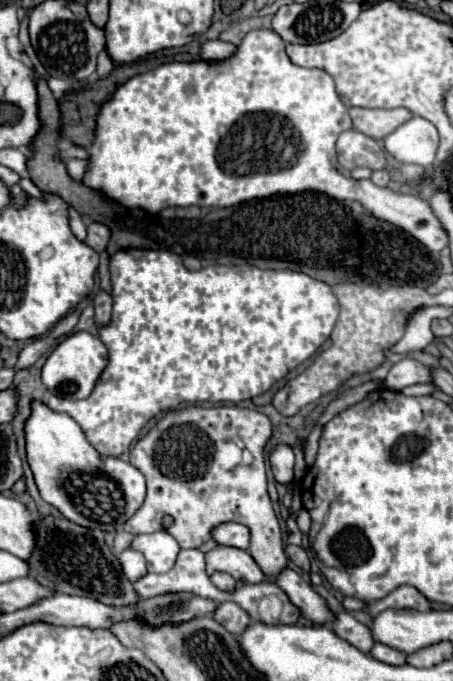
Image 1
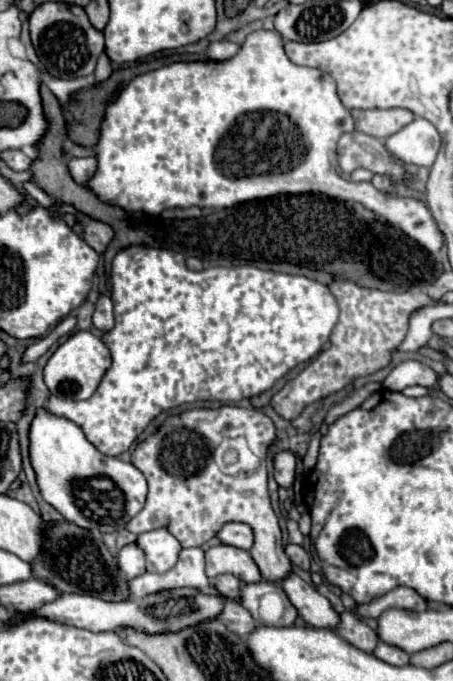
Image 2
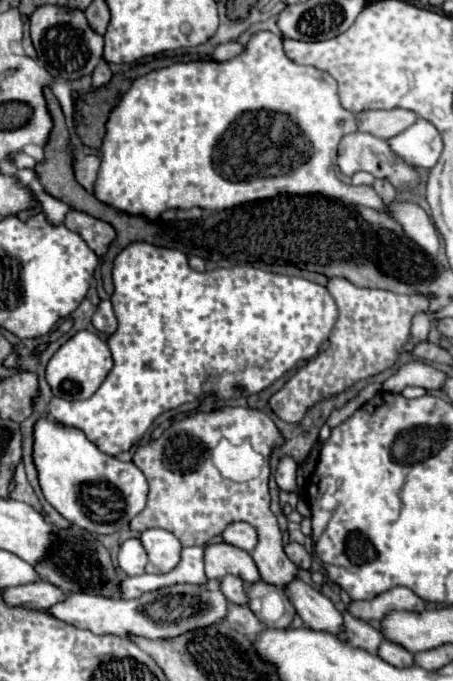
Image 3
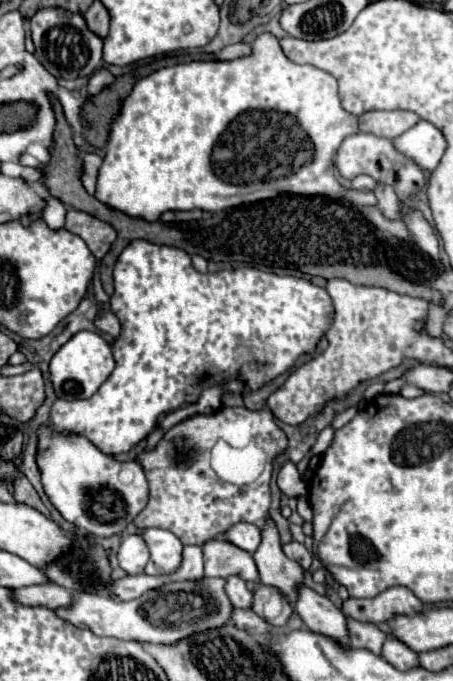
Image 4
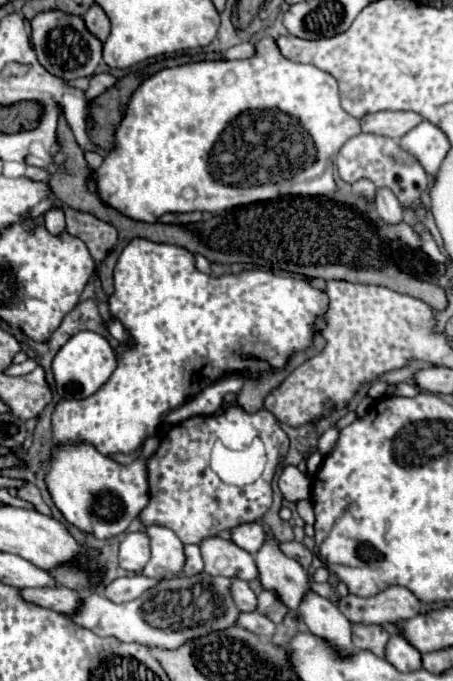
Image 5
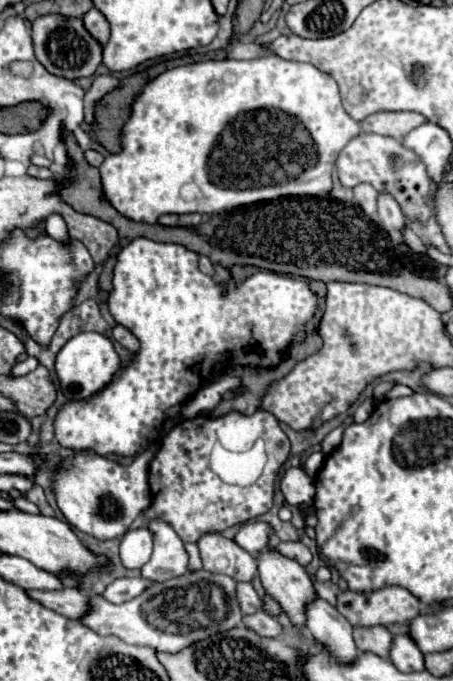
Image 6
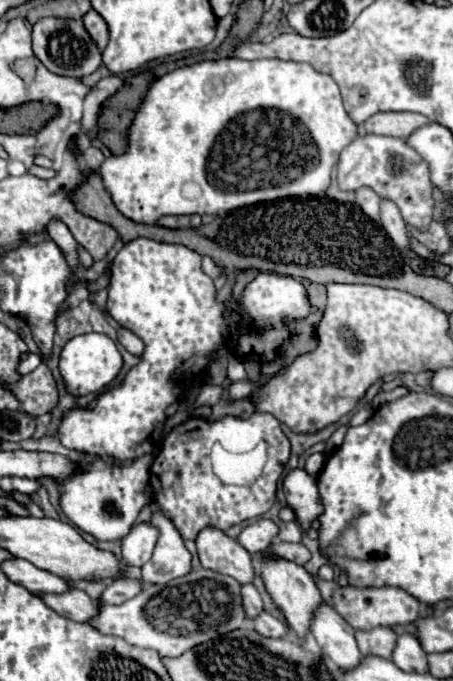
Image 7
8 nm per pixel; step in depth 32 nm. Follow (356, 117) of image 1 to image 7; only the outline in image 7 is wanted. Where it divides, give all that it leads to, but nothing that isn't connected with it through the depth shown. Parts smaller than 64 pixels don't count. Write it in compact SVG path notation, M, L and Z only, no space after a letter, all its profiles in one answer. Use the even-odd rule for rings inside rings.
M378 112L370 116L362 128L370 134L382 134L382 136L394 136L394 138L408 138L416 128L422 128L424 124L430 124L430 120L422 114L414 112Z

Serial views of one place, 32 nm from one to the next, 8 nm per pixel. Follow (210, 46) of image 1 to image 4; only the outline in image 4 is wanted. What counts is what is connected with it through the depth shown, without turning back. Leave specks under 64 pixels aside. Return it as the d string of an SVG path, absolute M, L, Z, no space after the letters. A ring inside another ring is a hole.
M232 44L232 46L226 46L224 50L218 52L218 60L234 60L234 58L242 58L242 56L248 56L252 52L250 44Z

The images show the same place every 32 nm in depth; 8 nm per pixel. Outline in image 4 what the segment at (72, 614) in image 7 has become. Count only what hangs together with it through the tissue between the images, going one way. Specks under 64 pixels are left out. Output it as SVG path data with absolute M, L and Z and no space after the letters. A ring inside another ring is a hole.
M42 584L42 586L16 588L14 598L26 606L44 606L50 610L58 610L70 608L74 596L66 588L60 588L58 584Z

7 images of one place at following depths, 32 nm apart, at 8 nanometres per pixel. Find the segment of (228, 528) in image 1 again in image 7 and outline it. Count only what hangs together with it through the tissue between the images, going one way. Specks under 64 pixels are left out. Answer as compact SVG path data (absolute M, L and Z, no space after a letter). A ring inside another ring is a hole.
M260 518L260 520L248 524L248 526L242 530L238 542L240 542L250 554L256 554L256 552L266 550L266 548L272 544L272 540L278 536L278 532L280 532L280 530L278 530L278 524L276 524L274 520Z

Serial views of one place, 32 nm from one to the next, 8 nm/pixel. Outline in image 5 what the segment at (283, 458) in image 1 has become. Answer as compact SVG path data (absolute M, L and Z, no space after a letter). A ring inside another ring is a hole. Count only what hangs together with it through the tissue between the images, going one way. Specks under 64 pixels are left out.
M296 466L284 468L284 472L280 474L280 480L278 480L278 486L288 502L298 504L300 500L312 500L310 478L304 472L300 472Z

